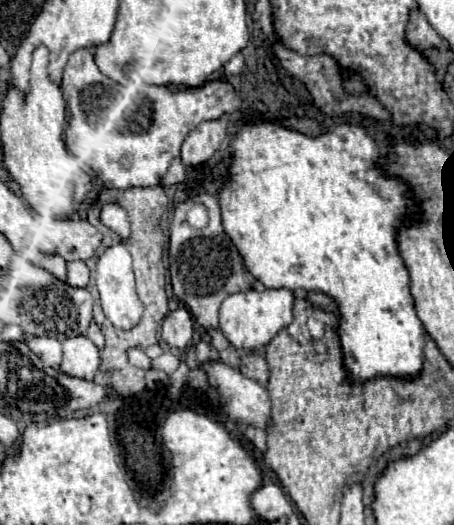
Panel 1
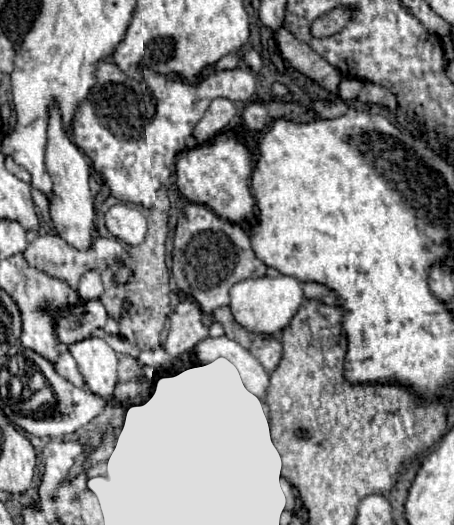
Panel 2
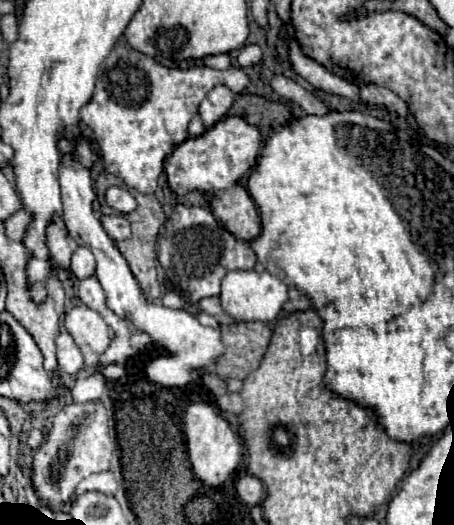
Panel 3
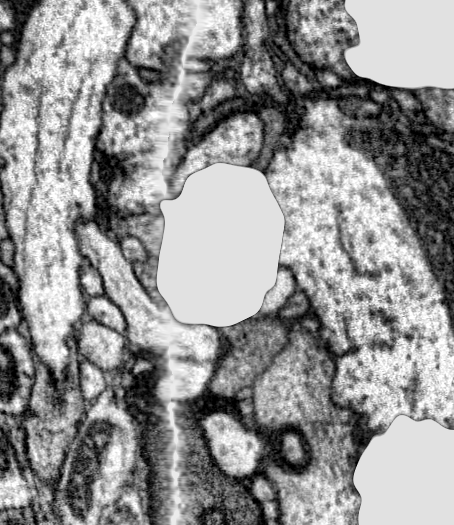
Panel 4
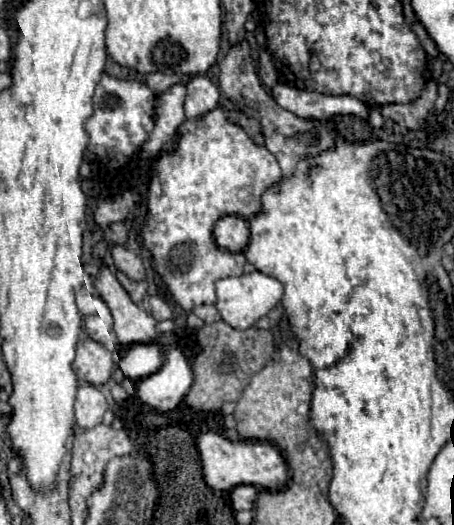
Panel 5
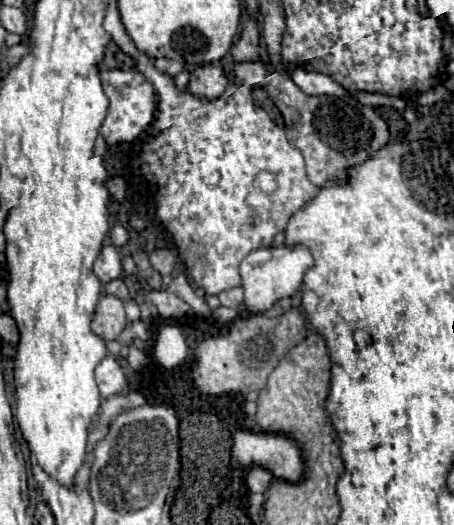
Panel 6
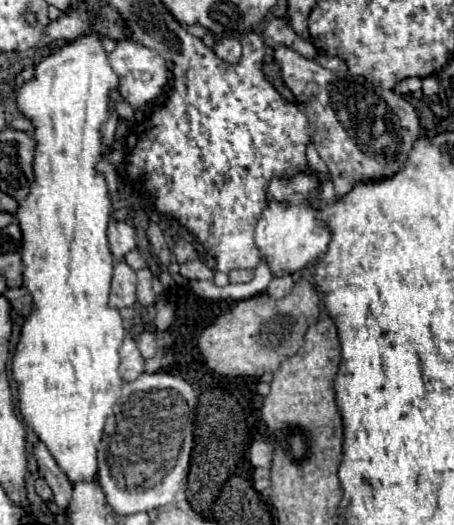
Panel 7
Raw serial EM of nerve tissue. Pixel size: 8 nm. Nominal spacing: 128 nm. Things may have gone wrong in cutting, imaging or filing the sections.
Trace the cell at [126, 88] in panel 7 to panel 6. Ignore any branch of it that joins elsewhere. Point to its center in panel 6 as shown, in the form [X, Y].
[132, 99]

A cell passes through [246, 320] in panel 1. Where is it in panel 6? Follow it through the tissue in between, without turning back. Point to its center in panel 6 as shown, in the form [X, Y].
[268, 274]

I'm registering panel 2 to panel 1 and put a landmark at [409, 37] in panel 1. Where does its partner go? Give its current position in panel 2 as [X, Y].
[412, 24]

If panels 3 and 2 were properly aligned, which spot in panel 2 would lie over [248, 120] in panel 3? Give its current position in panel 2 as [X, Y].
[249, 122]

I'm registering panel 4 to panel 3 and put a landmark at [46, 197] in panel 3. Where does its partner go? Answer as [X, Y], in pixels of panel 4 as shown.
[51, 222]

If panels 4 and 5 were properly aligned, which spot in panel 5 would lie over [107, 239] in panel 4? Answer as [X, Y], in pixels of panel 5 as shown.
[90, 245]

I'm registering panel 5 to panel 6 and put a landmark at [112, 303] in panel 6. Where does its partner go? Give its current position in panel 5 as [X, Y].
[96, 335]

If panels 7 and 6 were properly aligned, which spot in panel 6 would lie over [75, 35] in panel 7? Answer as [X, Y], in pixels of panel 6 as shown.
[46, 62]

